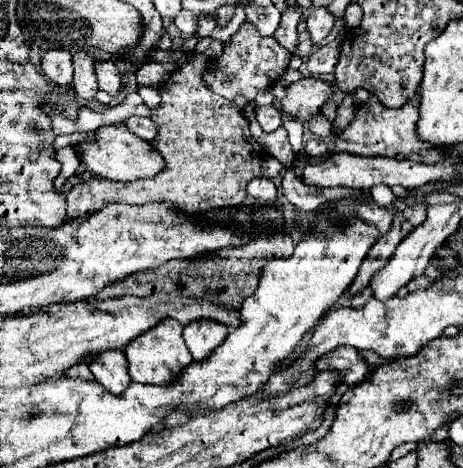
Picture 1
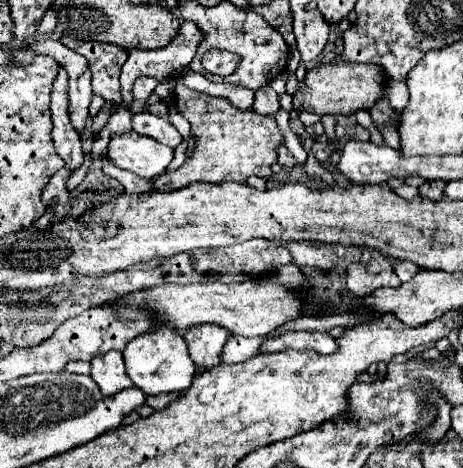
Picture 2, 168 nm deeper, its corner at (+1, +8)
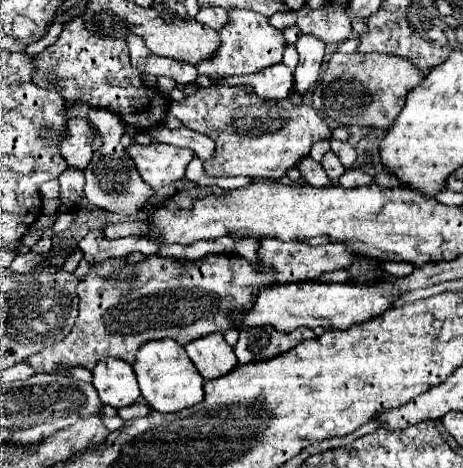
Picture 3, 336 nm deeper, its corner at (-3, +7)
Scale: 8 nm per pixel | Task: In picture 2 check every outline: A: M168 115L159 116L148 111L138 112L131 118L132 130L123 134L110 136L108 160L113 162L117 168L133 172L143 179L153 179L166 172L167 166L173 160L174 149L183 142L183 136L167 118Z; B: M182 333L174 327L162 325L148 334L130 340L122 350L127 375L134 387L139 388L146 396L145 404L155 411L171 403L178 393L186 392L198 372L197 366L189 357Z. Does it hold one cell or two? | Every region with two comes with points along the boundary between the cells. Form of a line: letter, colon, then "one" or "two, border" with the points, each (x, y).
A: two, border (133, 131), (142, 135), (148, 135), (152, 139), (156, 139), (173, 149)
B: two, border (177, 393), (148, 395), (146, 397)

